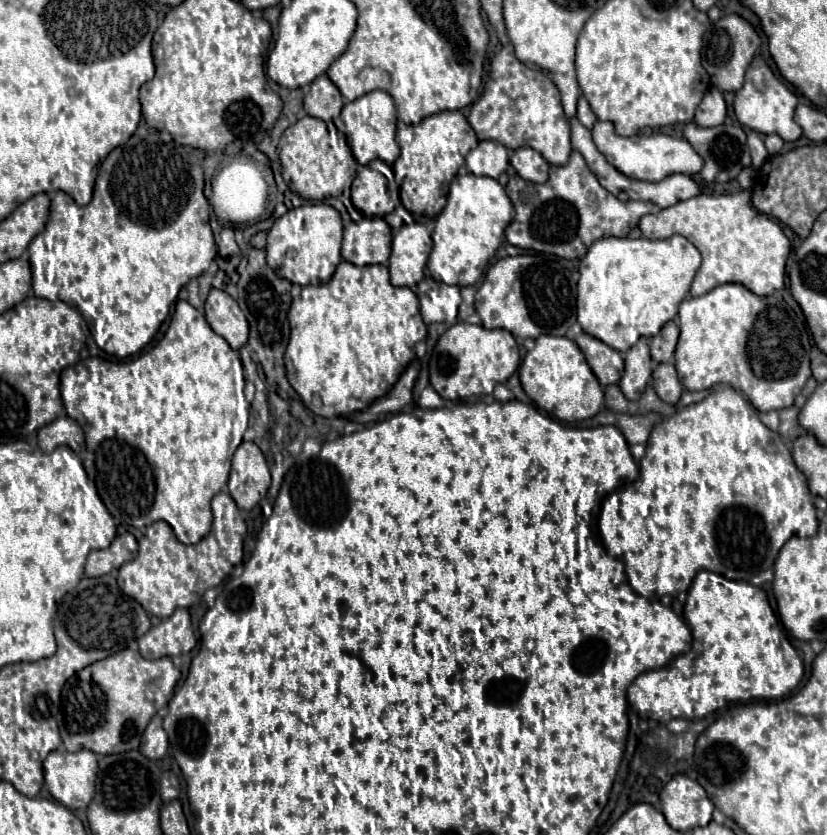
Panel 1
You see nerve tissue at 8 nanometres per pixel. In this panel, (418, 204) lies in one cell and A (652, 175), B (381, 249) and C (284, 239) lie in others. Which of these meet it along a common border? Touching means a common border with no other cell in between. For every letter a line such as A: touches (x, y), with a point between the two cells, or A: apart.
A: apart
B: apart
C: apart

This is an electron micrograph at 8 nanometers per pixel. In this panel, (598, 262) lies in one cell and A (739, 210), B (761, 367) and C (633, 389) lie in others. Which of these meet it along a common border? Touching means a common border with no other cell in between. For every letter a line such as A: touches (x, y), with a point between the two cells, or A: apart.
A: touches (690, 242)
B: touches (678, 307)
C: touches (634, 343)

